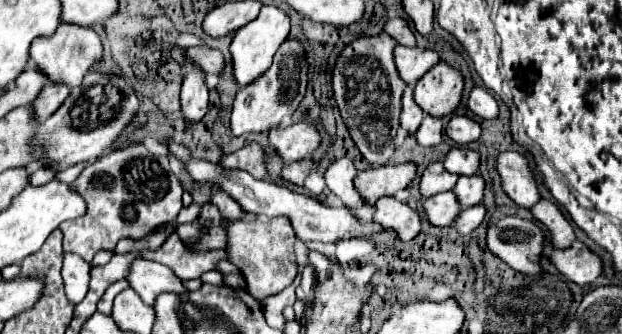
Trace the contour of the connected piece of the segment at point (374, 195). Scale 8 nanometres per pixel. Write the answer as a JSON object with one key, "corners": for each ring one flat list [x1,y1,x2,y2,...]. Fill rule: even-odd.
{"corners":[[388,164,382,168,364,170,356,176,356,190,364,196,366,204,378,202,382,196,394,196,394,192,404,190,416,178,416,164]]}

